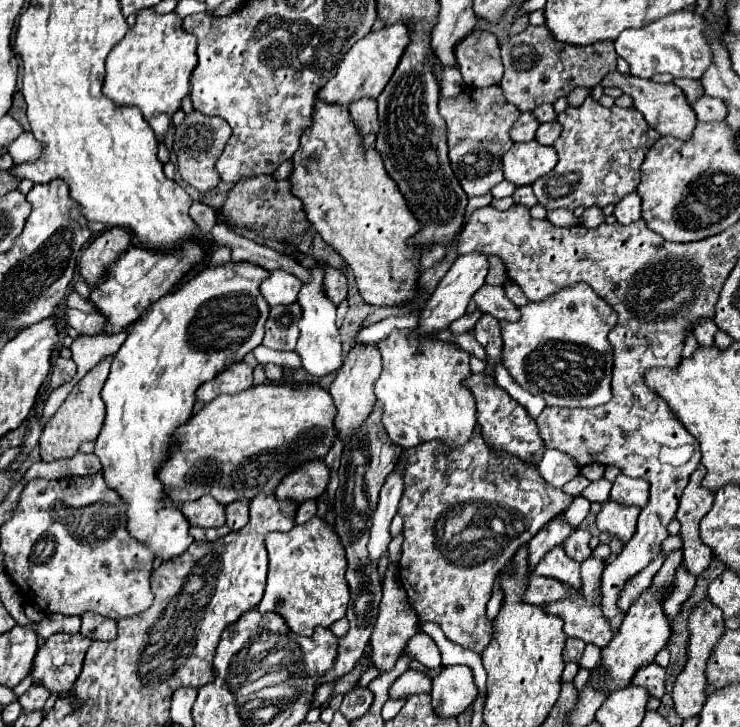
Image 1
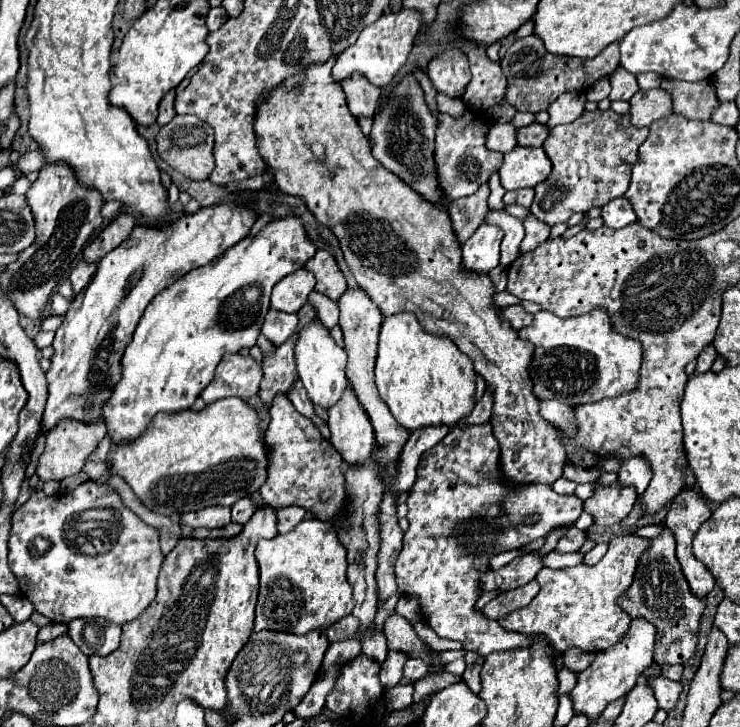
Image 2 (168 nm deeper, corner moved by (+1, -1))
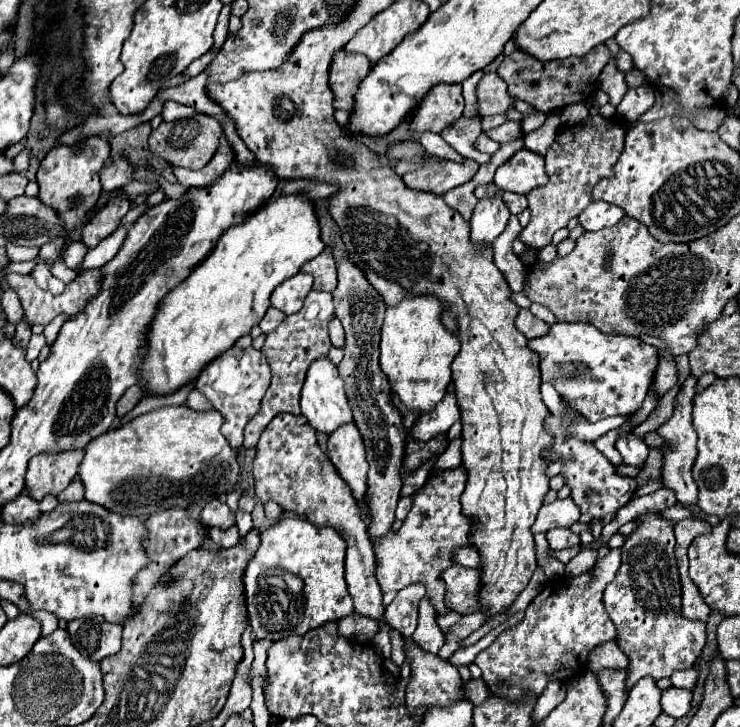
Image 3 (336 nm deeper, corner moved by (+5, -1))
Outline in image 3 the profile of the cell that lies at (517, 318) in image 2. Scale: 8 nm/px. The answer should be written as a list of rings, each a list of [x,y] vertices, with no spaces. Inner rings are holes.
[[[519,309],[519,315],[517,315],[517,319],[515,319],[515,327],[517,327],[527,339],[531,339],[531,337],[541,337],[541,335],[547,333],[547,329],[549,329],[549,325],[543,323],[541,319],[537,319],[529,309]]]

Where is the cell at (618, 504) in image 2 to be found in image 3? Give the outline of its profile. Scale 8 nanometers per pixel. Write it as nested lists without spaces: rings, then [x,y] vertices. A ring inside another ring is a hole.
[[[549,415],[547,417],[547,427],[551,429],[551,433],[555,437],[555,445],[551,449],[551,459],[557,461],[557,459],[565,457],[565,469],[561,471],[561,475],[565,477],[565,483],[571,487],[571,497],[573,497],[575,505],[581,509],[581,513],[585,513],[593,519],[603,519],[607,515],[617,513],[633,497],[633,493],[637,489],[635,479],[617,475],[615,467],[609,463],[607,457],[603,457],[593,447],[593,443],[585,443],[585,441],[579,441],[575,437],[565,435],[559,427],[557,417]]]

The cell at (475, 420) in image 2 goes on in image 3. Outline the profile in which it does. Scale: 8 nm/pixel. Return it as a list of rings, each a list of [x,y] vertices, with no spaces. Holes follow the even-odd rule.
[[[461,437],[453,439],[453,441],[447,445],[445,453],[437,459],[435,469],[453,469],[453,467],[457,467],[459,463],[461,463]]]

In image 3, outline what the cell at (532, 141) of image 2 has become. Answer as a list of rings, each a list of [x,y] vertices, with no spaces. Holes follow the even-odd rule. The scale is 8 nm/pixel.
[[[507,121],[507,123],[503,123],[501,127],[487,131],[487,135],[491,135],[491,137],[493,137],[495,141],[499,141],[499,143],[511,143],[511,141],[523,139],[525,133],[523,133],[523,127],[521,127],[519,121]]]

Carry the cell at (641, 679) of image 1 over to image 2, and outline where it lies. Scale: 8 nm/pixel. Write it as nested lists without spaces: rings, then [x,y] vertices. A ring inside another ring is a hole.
[[[655,677],[655,679],[649,681],[649,685],[651,685],[655,699],[657,699],[661,709],[671,711],[677,705],[679,695],[681,695],[681,683],[665,679],[665,677]]]

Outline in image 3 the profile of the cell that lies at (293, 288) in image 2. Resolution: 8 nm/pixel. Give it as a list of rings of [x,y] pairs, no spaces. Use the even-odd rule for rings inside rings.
[[[299,271],[291,279],[287,279],[275,287],[275,291],[271,293],[271,305],[275,309],[283,311],[285,315],[291,315],[301,309],[305,297],[311,291],[311,285],[313,285],[313,277],[309,273]]]

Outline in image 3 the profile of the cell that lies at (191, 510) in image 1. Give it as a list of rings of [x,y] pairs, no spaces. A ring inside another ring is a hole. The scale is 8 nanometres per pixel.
[[[211,499],[201,515],[199,521],[203,521],[203,525],[207,527],[219,527],[219,529],[229,529],[235,523],[235,513],[231,513],[231,509],[227,507],[225,501],[221,499]]]

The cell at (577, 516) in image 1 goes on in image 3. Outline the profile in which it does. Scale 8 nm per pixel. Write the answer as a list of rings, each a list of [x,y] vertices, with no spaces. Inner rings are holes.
[[[463,547],[455,551],[455,563],[461,563],[467,568],[479,568],[481,565],[481,558],[476,548]]]

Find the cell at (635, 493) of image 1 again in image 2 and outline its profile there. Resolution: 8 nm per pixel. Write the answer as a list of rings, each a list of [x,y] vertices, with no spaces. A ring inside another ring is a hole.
[[[633,457],[633,461],[623,461],[619,467],[619,483],[633,485],[641,495],[651,481],[651,465],[643,457]]]

